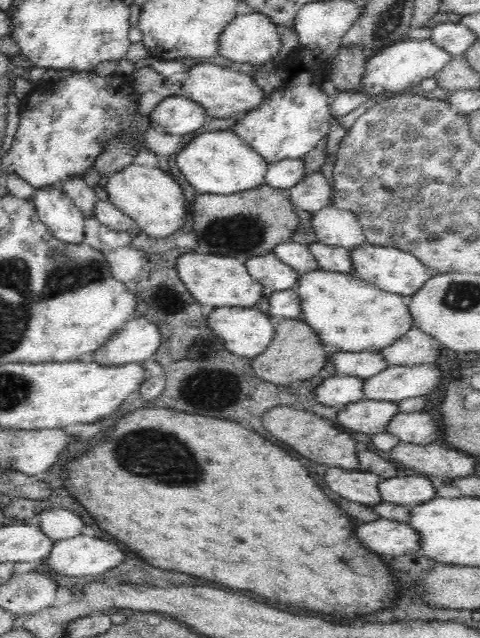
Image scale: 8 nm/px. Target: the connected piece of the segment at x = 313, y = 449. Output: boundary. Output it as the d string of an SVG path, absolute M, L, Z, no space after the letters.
M277 406L268 409L263 414L263 425L265 429L276 437L281 439L287 445L291 445L297 453L303 457L321 463L321 465L335 465L343 469L358 470L359 458L357 449L355 449L355 439L347 434L347 430L339 427L328 419L319 417L310 411L301 411L291 409L291 407Z

